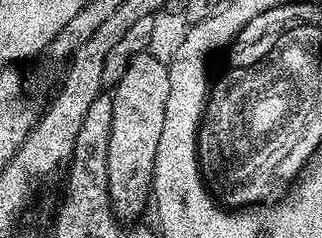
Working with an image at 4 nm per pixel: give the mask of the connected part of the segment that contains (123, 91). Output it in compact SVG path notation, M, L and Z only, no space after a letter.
M152 53L133 56L121 81L113 87L113 129L109 133L109 197L115 218L135 221L143 210L148 210L152 198L151 178L155 172L157 145L161 141L161 129L165 125L165 105L169 101L169 67Z

